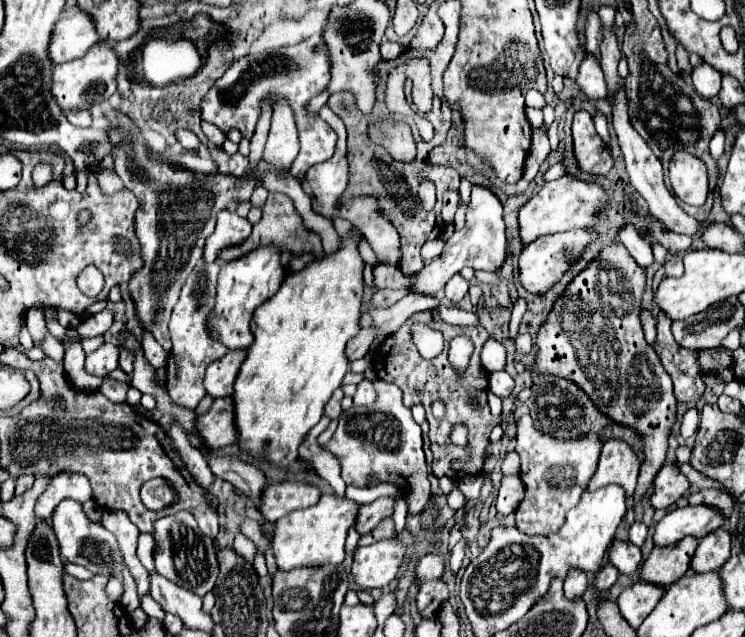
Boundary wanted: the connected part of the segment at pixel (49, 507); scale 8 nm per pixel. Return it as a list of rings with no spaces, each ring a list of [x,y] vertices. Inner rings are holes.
[[[60,473],[50,479],[50,483],[46,485],[46,491],[38,497],[36,515],[44,521],[50,521],[60,501],[74,499],[78,503],[86,503],[90,497],[92,497],[92,489],[86,475]]]

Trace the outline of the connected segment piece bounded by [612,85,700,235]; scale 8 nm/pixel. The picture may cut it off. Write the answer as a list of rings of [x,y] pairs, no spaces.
[[[624,85],[618,89],[618,93],[614,93],[614,101],[612,101],[612,123],[626,159],[626,169],[630,175],[630,183],[634,185],[634,189],[646,199],[646,203],[650,205],[650,213],[654,217],[658,217],[670,231],[674,233],[684,233],[684,235],[694,235],[700,229],[700,223],[686,215],[678,203],[676,197],[666,189],[664,179],[662,179],[662,163],[658,161],[658,157],[652,153],[652,149],[646,145],[646,141],[636,133],[636,129],[630,125],[630,117],[628,117],[628,101],[626,101],[626,89]]]

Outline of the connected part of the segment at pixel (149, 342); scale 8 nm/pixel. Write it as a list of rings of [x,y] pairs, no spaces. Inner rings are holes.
[[[144,333],[144,337],[142,337],[142,349],[144,349],[146,361],[148,361],[154,369],[158,369],[158,367],[162,367],[162,365],[166,363],[168,353],[156,343],[156,339],[154,339],[150,333]]]

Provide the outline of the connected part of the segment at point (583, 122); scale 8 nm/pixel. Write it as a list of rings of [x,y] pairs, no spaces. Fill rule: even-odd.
[[[576,111],[572,123],[572,141],[574,141],[574,157],[578,167],[586,173],[606,175],[614,159],[608,149],[604,149],[602,139],[594,131],[594,121],[588,111]]]

